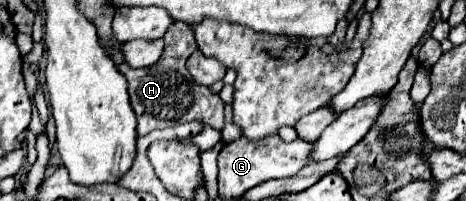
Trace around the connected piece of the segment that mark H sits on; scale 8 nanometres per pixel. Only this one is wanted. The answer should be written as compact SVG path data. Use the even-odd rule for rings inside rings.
M174 22L164 34L164 52L160 60L148 68L130 68L128 64L120 64L118 70L128 78L128 92L132 108L138 116L138 136L146 136L150 130L176 126L178 122L202 120L208 126L222 130L224 126L224 102L210 88L194 82L190 72L186 70L186 60L190 54L198 50L194 40L194 30L188 24Z

